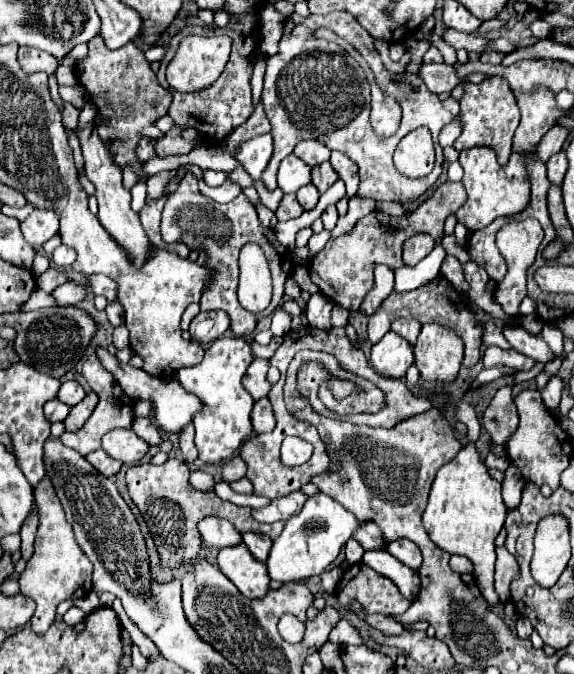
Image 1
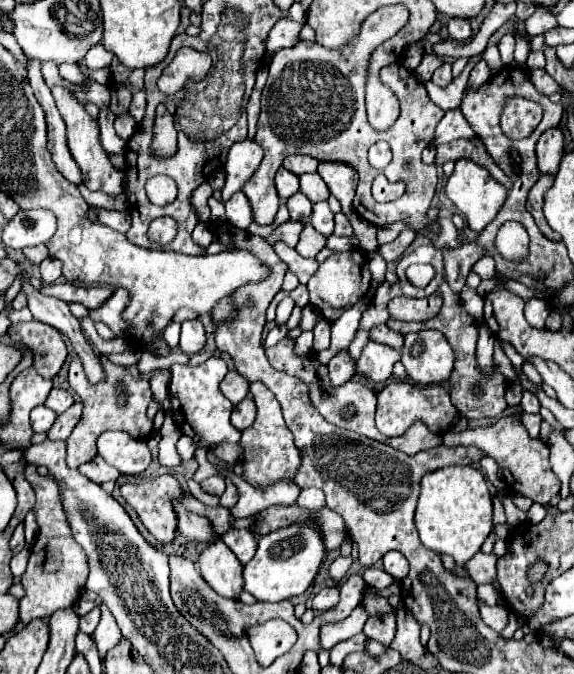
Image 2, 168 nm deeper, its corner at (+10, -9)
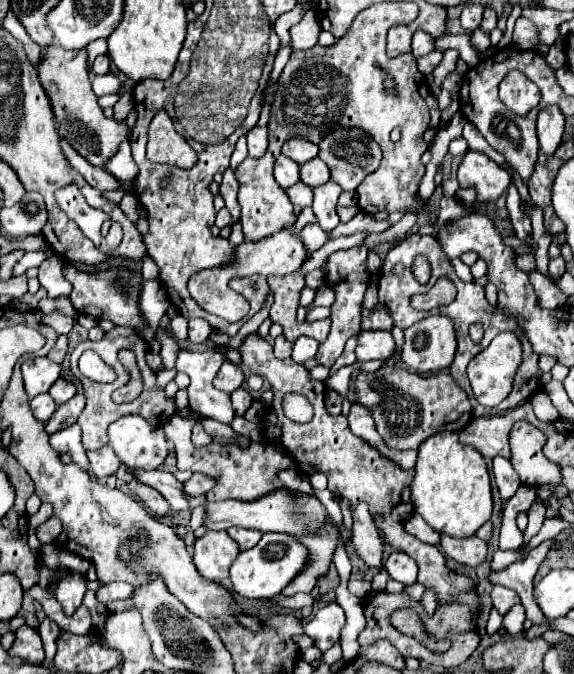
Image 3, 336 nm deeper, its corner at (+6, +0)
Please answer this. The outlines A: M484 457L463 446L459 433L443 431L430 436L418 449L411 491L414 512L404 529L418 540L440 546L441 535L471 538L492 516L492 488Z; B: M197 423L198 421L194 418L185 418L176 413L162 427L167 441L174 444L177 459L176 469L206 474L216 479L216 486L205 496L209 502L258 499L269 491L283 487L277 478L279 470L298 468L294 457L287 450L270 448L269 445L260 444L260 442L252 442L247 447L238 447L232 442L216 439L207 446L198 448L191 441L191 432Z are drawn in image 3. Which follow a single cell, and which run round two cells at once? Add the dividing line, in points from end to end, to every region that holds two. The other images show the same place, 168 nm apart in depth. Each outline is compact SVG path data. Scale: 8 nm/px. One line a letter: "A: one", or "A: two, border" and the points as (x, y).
A: two, border (415, 513), (428, 524), (440, 535)
B: one

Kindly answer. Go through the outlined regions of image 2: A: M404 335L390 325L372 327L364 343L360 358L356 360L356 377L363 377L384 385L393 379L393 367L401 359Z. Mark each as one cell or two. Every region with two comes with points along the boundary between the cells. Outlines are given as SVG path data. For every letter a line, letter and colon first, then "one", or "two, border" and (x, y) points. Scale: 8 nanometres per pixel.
A: two, border (367, 341), (381, 342), (400, 352)

